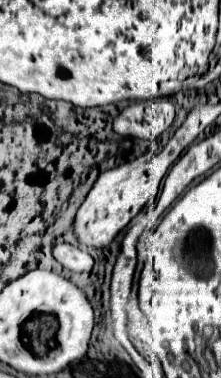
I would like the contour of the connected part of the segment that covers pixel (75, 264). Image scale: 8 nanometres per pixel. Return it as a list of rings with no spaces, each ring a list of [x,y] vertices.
[[[56,243],[52,247],[52,257],[66,269],[78,271],[78,273],[88,273],[94,265],[88,251],[76,247],[76,245],[70,245],[70,243]]]

